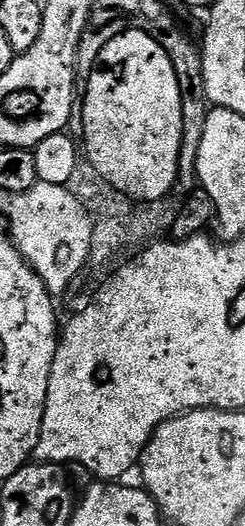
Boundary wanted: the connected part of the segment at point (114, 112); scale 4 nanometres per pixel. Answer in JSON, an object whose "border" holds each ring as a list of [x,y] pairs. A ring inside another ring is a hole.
{"border":[[[140,29],[122,30],[111,42],[99,53],[97,62],[93,64],[93,71],[87,77],[89,83],[85,87],[85,100],[80,100],[79,114],[85,118],[85,131],[89,131],[89,155],[93,155],[93,163],[101,167],[101,173],[109,173],[112,180],[119,181],[119,186],[129,191],[129,195],[141,195],[152,197],[156,203],[165,201],[169,194],[174,194],[177,185],[177,170],[179,169],[179,149],[183,141],[183,99],[181,97],[181,86],[179,77],[175,73],[173,59],[167,57],[163,45],[155,41],[146,31]]]}

